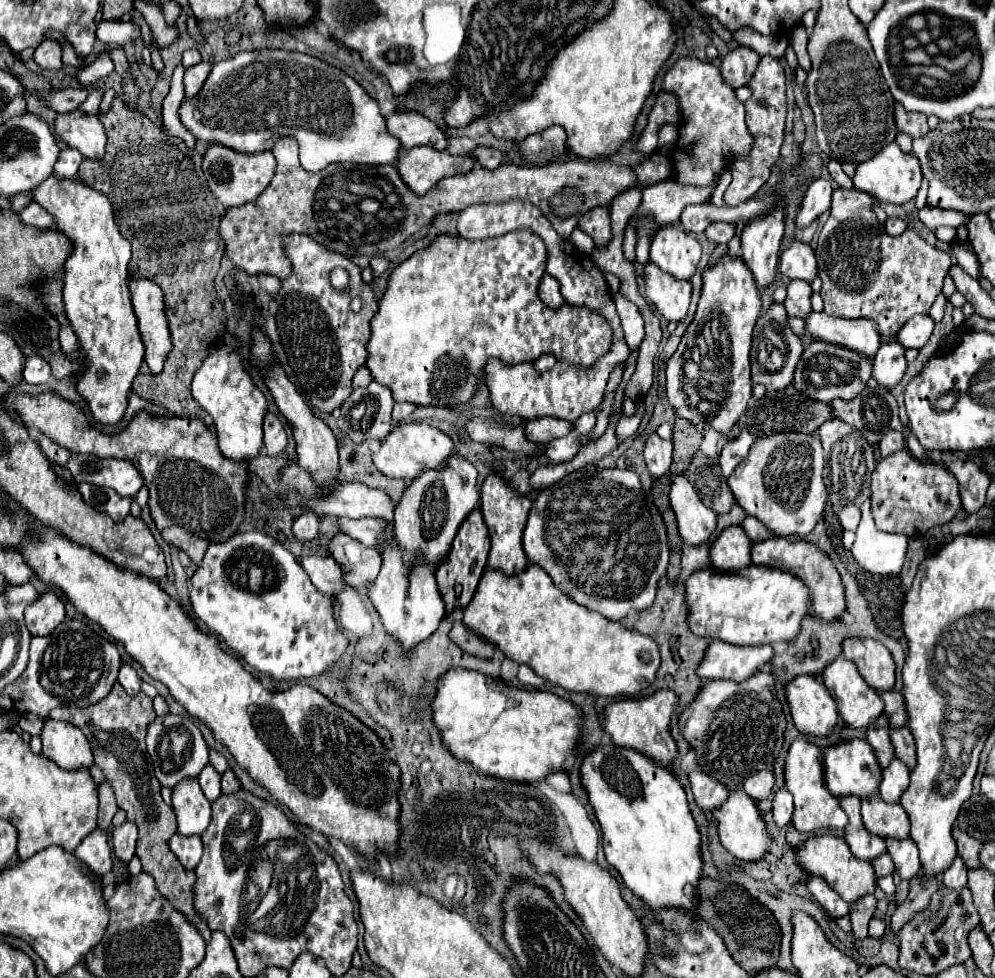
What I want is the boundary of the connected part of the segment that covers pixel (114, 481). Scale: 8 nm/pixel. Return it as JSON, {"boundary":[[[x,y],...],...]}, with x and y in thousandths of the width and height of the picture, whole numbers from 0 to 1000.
{"boundary":[[[72,465],[68,480],[78,492],[88,492],[103,498],[113,498],[119,506],[135,510],[145,496],[143,486],[129,469],[101,469],[92,465]]]}

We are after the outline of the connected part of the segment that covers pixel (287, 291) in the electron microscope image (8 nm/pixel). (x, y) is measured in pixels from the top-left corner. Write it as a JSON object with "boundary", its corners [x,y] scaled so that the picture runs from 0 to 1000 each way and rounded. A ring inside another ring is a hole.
{"boundary":[[[289,240],[285,244],[285,253],[287,253],[291,267],[295,269],[295,279],[283,287],[281,300],[275,304],[275,312],[279,318],[277,330],[279,330],[281,347],[287,357],[289,371],[291,371],[293,379],[297,381],[297,394],[304,398],[310,412],[322,420],[332,422],[350,408],[350,404],[354,402],[354,383],[368,369],[368,363],[370,363],[368,351],[372,347],[372,328],[374,328],[376,320],[380,318],[380,306],[376,304],[374,293],[362,285],[362,273],[356,271],[350,263],[330,257],[328,253],[324,253],[316,244],[310,244],[308,240]],[[336,273],[346,273],[350,277],[352,287],[350,287],[348,298],[340,298],[334,293],[332,277]],[[356,304],[360,304],[364,308],[364,316],[360,320],[356,320],[352,314]]]}

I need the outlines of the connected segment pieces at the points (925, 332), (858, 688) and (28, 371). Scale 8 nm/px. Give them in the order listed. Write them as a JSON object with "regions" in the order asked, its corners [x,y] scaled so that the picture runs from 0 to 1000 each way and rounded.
{"regions":[[[[921,322],[909,330],[909,334],[901,340],[901,349],[909,357],[925,357],[933,351],[939,336],[939,328],[933,322]]],[[[840,672],[826,686],[826,698],[836,700],[838,717],[846,737],[858,745],[872,743],[886,729],[884,711],[868,698],[858,678],[848,672]]],[[[28,365],[24,373],[24,388],[30,394],[42,394],[50,388],[50,373],[42,365]]]]}

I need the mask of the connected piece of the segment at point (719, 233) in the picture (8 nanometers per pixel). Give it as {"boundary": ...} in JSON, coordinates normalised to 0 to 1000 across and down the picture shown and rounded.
{"boundary":[[[714,228],[712,232],[710,232],[710,242],[714,244],[714,246],[718,246],[720,251],[730,251],[736,242],[738,242],[738,232],[734,230],[734,228]]]}

